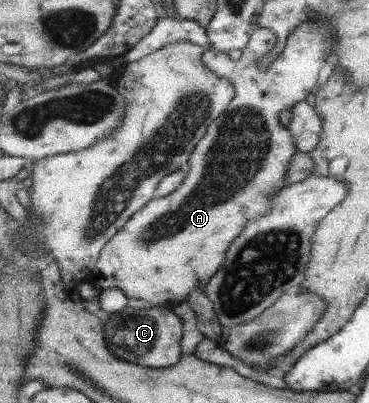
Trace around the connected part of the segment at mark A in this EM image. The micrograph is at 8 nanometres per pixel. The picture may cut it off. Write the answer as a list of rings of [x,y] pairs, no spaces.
[[[320,20],[304,22],[304,24],[296,26],[296,30],[292,30],[286,37],[285,45],[280,51],[280,54],[268,63],[268,65],[260,67],[260,63],[258,62],[260,62],[263,56],[274,46],[274,43],[274,36],[270,34],[266,28],[256,28],[254,26],[247,45],[241,50],[241,55],[238,60],[231,60],[225,52],[212,50],[203,51],[201,56],[203,65],[216,74],[217,77],[225,78],[232,84],[234,89],[233,97],[227,104],[227,107],[207,126],[202,138],[194,145],[192,152],[189,154],[188,162],[186,163],[188,167],[190,167],[190,170],[188,170],[185,179],[180,181],[169,195],[152,198],[138,213],[131,214],[131,220],[127,221],[123,228],[108,241],[108,244],[103,248],[103,252],[100,255],[99,264],[97,264],[97,276],[90,280],[97,287],[100,287],[102,290],[116,287],[124,293],[127,299],[138,298],[146,302],[165,304],[167,307],[179,301],[184,301],[191,290],[194,290],[197,286],[206,286],[209,278],[218,270],[220,263],[224,260],[224,254],[228,245],[234,240],[234,237],[240,234],[244,225],[247,224],[249,220],[256,220],[269,211],[269,198],[283,186],[285,176],[287,176],[288,161],[290,161],[291,156],[295,153],[293,136],[287,131],[287,128],[278,121],[278,114],[280,114],[281,110],[291,108],[295,102],[304,101],[307,94],[314,91],[318,72],[320,72],[320,68],[322,68],[322,65],[326,62],[326,58],[331,54],[333,35],[330,34],[330,30],[326,28],[326,22],[324,22],[324,20],[322,20],[322,22],[320,22]]]

